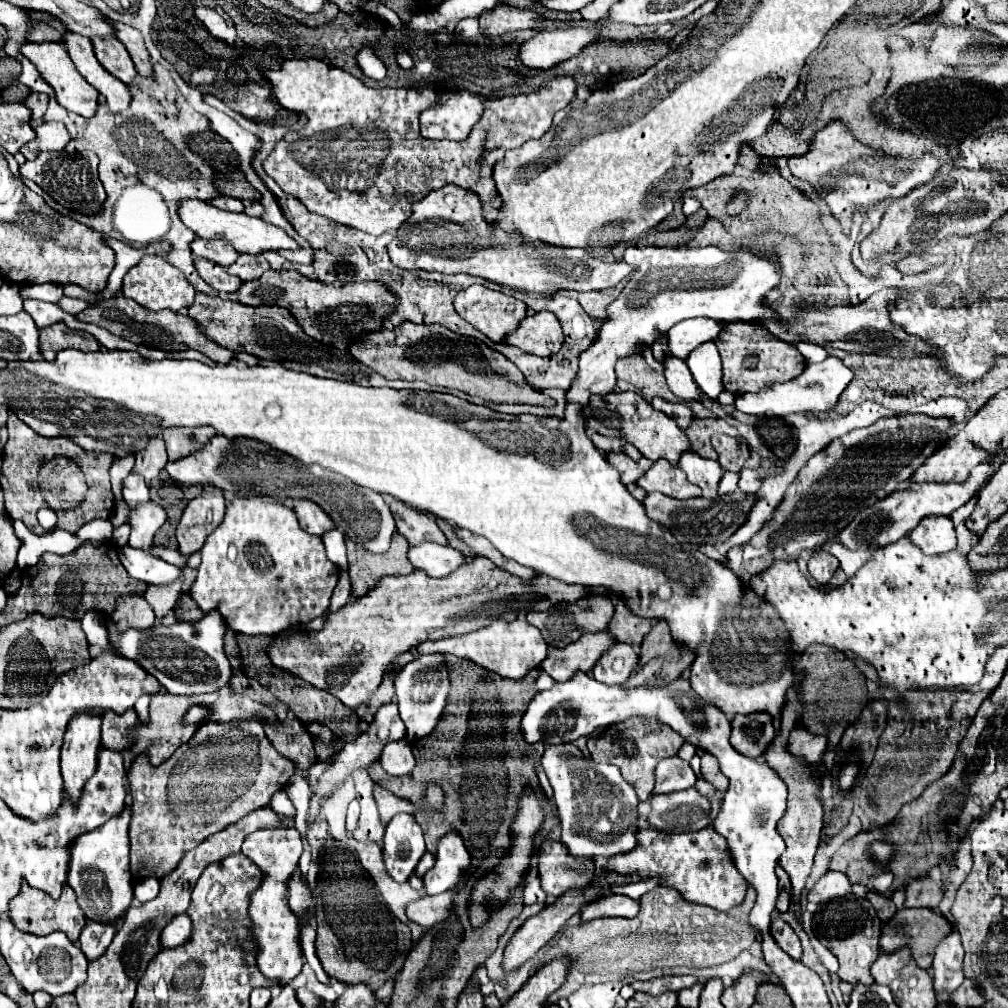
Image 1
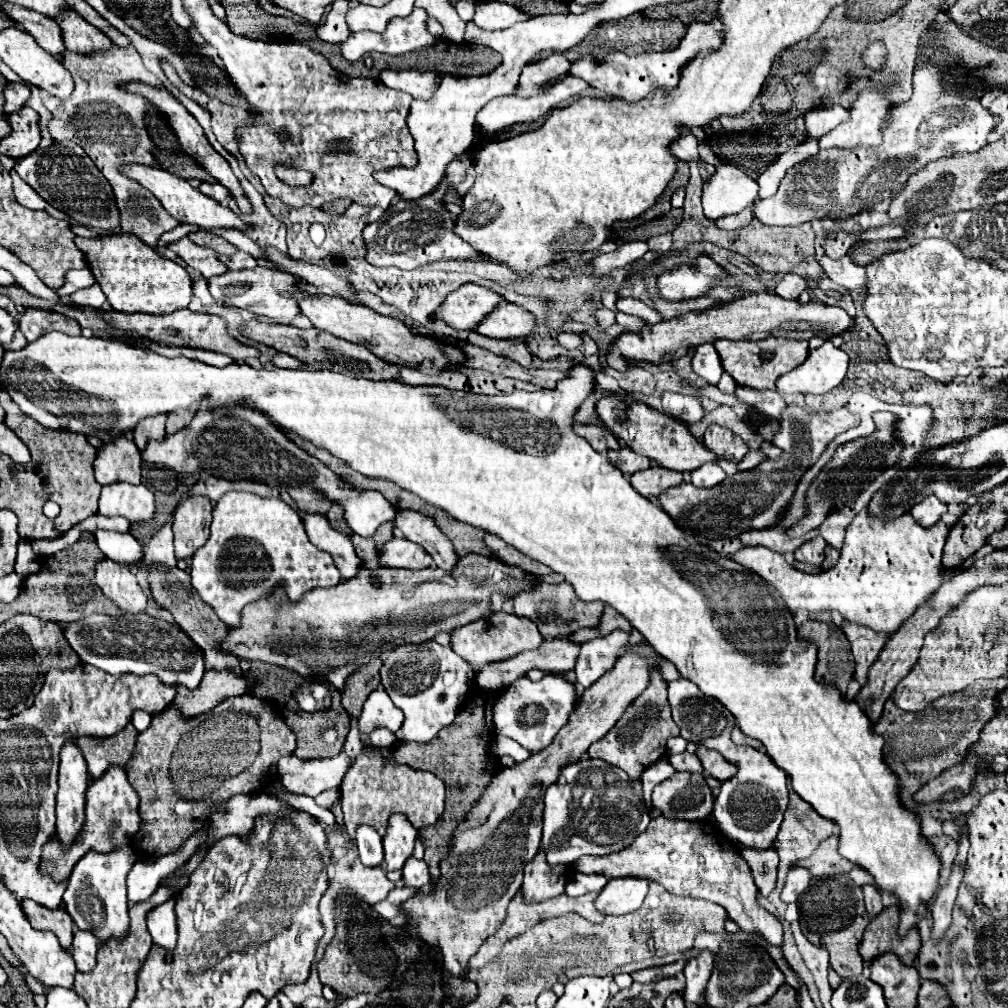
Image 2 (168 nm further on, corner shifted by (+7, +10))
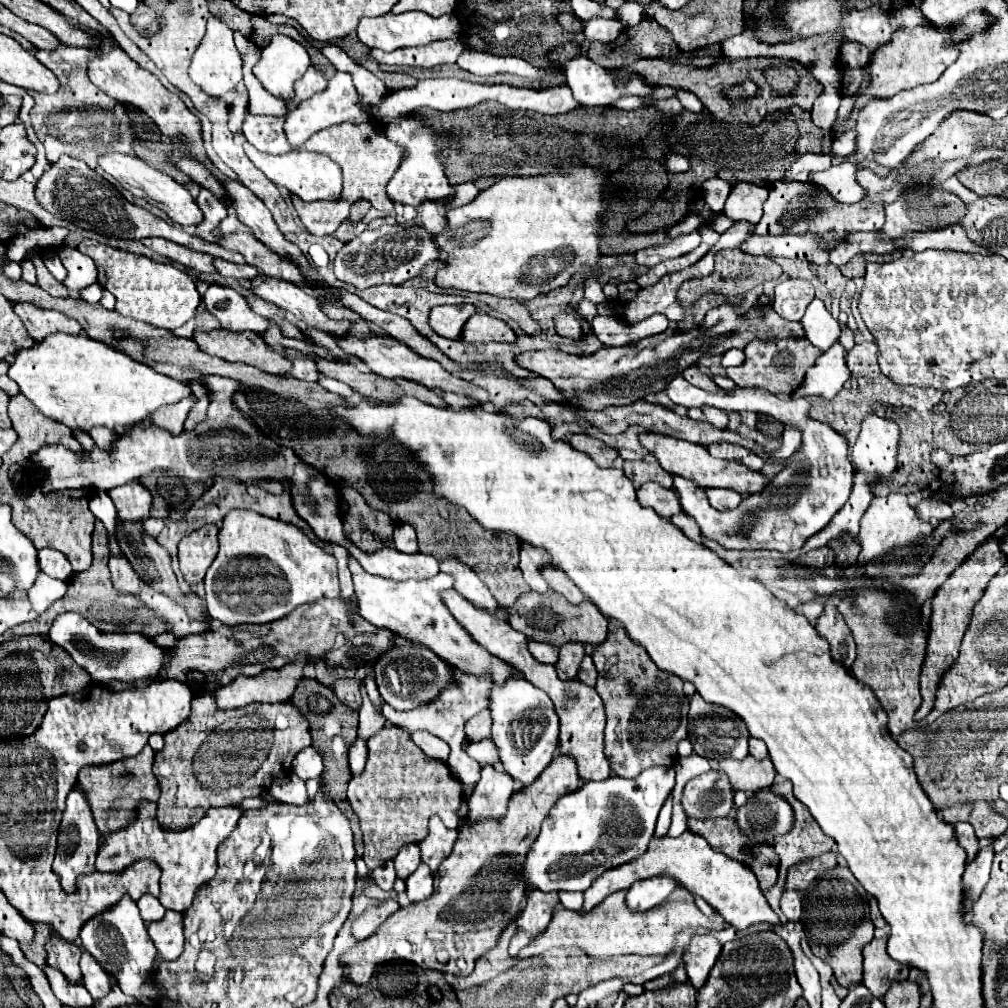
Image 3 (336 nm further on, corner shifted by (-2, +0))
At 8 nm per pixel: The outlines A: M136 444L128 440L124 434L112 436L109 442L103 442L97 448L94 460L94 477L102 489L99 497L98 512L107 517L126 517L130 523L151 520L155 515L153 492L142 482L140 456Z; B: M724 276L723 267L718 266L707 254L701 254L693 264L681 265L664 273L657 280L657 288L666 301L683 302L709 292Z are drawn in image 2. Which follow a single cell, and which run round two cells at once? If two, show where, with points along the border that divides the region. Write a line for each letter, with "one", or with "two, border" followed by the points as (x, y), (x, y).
A: two, border (141, 482), (134, 484), (123, 480), (114, 481), (102, 487)
B: one

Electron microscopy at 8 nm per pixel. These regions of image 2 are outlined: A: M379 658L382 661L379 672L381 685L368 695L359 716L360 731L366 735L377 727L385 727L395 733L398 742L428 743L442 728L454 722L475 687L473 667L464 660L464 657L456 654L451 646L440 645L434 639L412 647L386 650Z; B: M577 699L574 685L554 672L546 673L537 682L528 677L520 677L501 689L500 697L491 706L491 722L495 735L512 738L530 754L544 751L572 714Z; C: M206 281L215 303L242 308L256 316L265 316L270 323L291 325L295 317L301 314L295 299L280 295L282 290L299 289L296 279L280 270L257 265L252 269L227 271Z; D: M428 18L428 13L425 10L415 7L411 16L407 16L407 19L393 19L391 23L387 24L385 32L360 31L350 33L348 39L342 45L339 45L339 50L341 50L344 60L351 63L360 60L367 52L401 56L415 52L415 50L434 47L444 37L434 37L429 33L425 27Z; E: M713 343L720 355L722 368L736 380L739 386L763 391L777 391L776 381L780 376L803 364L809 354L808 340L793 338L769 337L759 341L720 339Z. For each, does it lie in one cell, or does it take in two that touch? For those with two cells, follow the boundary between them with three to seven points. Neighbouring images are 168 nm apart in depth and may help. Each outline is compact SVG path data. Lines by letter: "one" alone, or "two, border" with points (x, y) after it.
A: two, border (381, 684), (391, 701), (402, 712), (404, 717), (395, 733)
B: one
C: one
D: one
E: one

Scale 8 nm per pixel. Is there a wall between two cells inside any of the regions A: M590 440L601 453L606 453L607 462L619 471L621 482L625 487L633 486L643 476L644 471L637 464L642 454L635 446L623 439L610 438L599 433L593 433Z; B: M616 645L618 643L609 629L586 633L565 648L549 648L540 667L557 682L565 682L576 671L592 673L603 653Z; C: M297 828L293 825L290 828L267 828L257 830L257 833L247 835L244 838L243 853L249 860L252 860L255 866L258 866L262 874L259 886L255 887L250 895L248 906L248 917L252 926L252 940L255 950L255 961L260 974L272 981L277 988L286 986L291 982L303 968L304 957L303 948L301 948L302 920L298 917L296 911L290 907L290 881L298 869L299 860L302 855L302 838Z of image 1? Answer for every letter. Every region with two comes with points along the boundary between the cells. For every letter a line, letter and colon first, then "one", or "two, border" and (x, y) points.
A: two, border (606, 453), (608, 451), (620, 451), (626, 453), (636, 462)
B: one
C: one

